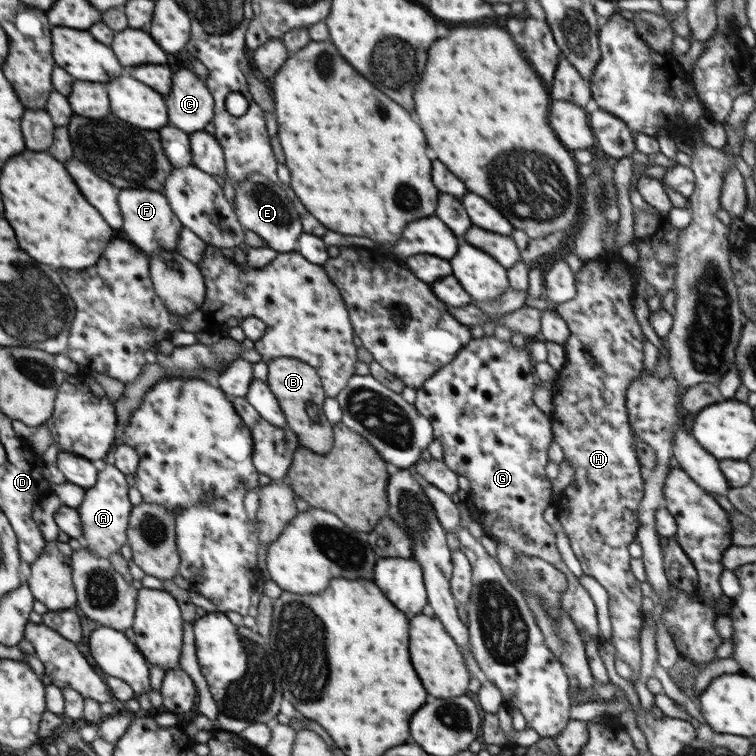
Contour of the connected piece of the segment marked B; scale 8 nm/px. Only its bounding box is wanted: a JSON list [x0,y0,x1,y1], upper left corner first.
[267,357,334,454]

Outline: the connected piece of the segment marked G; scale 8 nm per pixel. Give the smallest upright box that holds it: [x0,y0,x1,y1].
[413,334,604,642]

